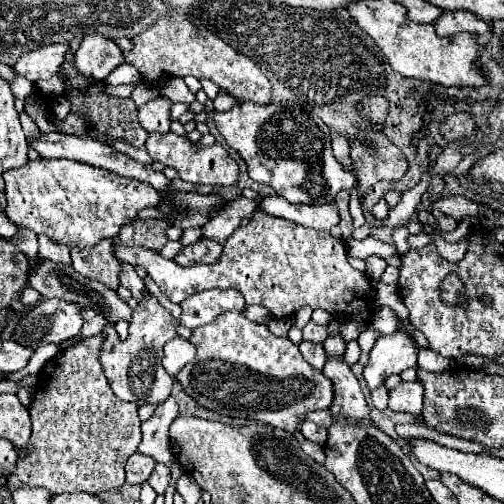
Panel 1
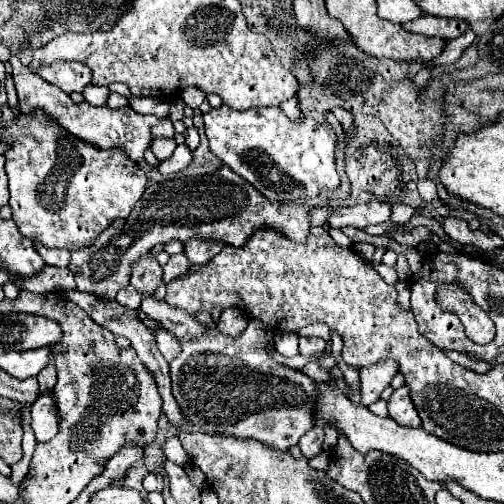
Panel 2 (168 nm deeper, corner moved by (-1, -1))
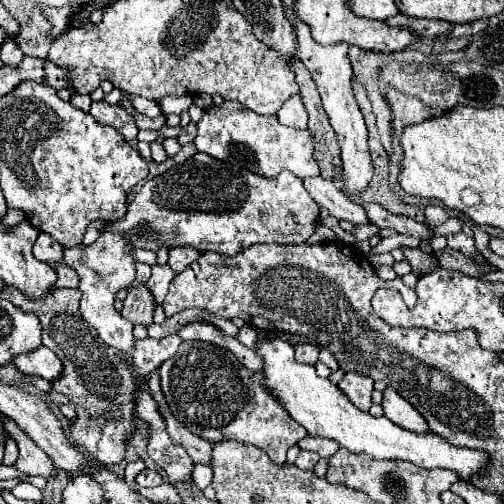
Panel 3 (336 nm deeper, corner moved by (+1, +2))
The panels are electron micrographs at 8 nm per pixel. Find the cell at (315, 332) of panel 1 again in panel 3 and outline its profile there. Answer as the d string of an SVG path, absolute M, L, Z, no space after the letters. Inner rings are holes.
M310 343L296 345L296 361L306 363L306 365L314 365L318 361L318 347L310 345Z

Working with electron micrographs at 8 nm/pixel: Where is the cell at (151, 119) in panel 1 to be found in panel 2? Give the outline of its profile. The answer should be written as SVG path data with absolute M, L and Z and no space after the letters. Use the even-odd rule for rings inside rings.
M152 138L152 152L158 160L168 160L176 148L174 138Z

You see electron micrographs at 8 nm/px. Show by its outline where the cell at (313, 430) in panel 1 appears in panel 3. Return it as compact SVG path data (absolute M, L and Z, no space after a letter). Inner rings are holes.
M300 451L300 455L298 455L298 459L294 461L294 465L296 465L298 469L308 469L308 471L312 471L314 465L318 463L318 459L320 459L320 455L314 453L314 451Z

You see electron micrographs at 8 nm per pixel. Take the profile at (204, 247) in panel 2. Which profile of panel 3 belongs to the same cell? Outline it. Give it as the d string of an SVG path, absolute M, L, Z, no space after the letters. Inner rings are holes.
M174 247L168 251L168 267L174 273L182 273L192 261L196 261L200 253L196 249L188 249L188 247Z

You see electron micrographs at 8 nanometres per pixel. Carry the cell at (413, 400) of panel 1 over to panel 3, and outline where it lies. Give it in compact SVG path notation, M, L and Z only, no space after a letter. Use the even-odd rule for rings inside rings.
M390 387L384 391L382 409L384 409L384 417L388 417L392 423L400 425L402 429L408 429L412 433L430 433L426 419Z

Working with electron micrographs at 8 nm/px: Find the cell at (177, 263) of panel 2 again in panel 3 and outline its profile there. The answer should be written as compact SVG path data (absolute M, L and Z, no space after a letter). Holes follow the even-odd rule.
M154 265L152 267L152 277L146 283L146 287L152 293L156 305L162 305L162 301L164 301L164 297L168 293L168 285L170 285L172 279L174 279L174 273L172 273L172 269L168 269L168 265L164 265L164 267Z

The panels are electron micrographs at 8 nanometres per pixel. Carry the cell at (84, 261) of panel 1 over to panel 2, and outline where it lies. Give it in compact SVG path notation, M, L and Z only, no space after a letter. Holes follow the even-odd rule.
M228 166L208 176L164 180L146 188L124 228L108 228L90 248L71 251L68 268L74 272L78 290L92 292L102 298L114 298L118 290L130 284L130 264L156 244L166 244L174 238L186 242L200 236L210 240L222 238L230 246L240 246L254 230L264 226L278 228L292 240L302 242L310 230L306 216L308 210L310 208L296 204L272 206L250 182L232 172Z

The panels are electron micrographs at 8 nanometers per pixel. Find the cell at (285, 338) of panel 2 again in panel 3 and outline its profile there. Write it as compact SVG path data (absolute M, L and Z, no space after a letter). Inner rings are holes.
M282 339L262 341L256 347L256 353L264 361L264 369L262 369L264 387L276 397L276 401L288 411L288 415L308 431L308 435L334 439L348 451L366 453L374 459L400 459L400 461L410 461L416 467L424 467L424 469L436 469L436 467L450 469L458 473L460 479L464 481L468 481L488 463L486 453L448 445L448 441L444 441L440 435L434 435L434 433L428 433L428 435L410 433L394 425L386 417L372 417L370 413L356 409L348 401L348 397L340 393L340 389L334 383L318 377L314 367L296 363L292 359L294 347Z

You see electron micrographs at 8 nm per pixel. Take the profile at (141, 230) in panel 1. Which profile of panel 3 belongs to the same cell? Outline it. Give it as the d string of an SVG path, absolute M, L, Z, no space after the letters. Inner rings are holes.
M140 285L138 289L130 287L128 295L124 299L124 305L120 309L120 315L134 325L148 327L148 325L152 325L152 313L154 313L152 293L148 293L146 285Z

